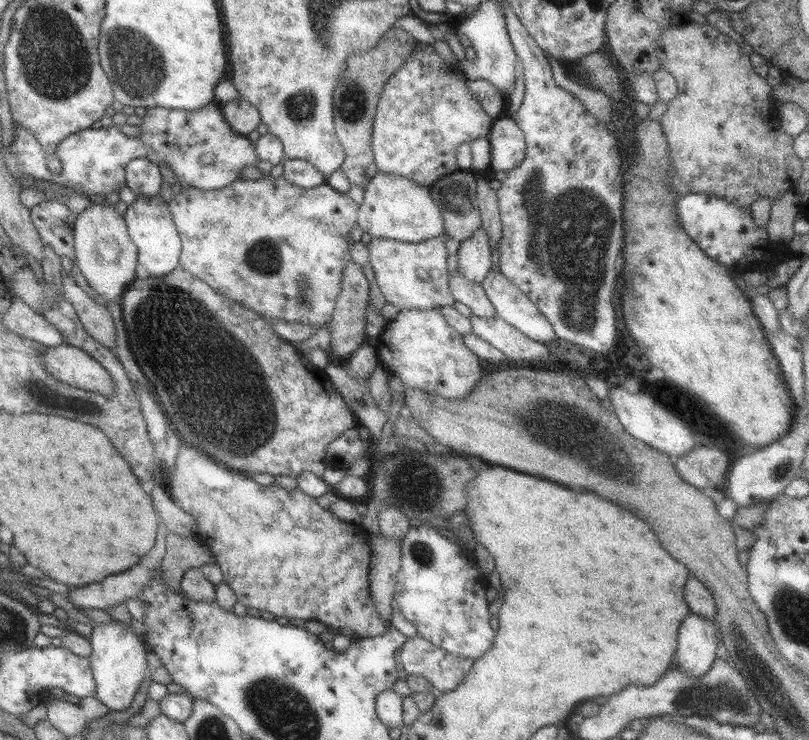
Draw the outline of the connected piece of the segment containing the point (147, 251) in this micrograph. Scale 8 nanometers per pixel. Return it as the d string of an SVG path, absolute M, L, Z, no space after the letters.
M159 194L151 196L151 198L135 195L135 200L127 206L124 218L129 238L137 248L136 263L143 266L150 276L163 277L180 266L178 261L181 238L173 224L168 204L163 202Z

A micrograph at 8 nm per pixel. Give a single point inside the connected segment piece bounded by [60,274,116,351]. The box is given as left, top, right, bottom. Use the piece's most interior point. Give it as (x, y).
(95, 319)

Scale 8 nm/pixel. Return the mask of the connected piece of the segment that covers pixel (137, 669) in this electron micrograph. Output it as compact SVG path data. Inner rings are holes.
M111 619L111 622L91 626L88 638L91 654L88 661L95 682L95 698L109 710L121 714L133 700L135 692L147 674L146 646L131 632L129 624Z

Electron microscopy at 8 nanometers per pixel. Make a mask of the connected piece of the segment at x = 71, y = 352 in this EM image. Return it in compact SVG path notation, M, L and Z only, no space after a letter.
M60 344L43 350L45 370L59 382L99 394L104 398L114 396L115 382L111 374L80 348Z

